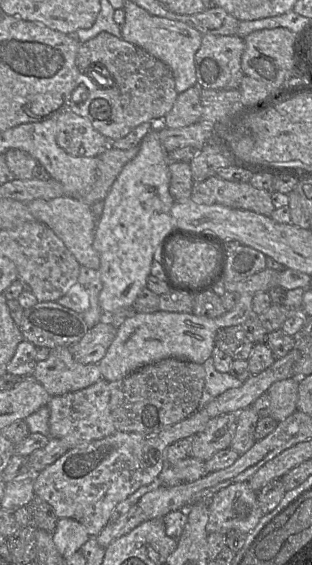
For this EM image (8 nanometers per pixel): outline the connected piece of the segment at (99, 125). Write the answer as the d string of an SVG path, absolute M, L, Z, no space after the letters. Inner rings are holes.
M101 32L80 45L76 65L82 76L95 66L100 71L91 76L86 74L97 88L92 92L86 90L83 98L77 94L78 98L70 101L70 111L87 118L108 140L121 139L142 123L164 118L172 109L178 95L172 71L165 63L142 48L108 32ZM103 72L110 78L102 76ZM98 85L104 88L99 88Z

